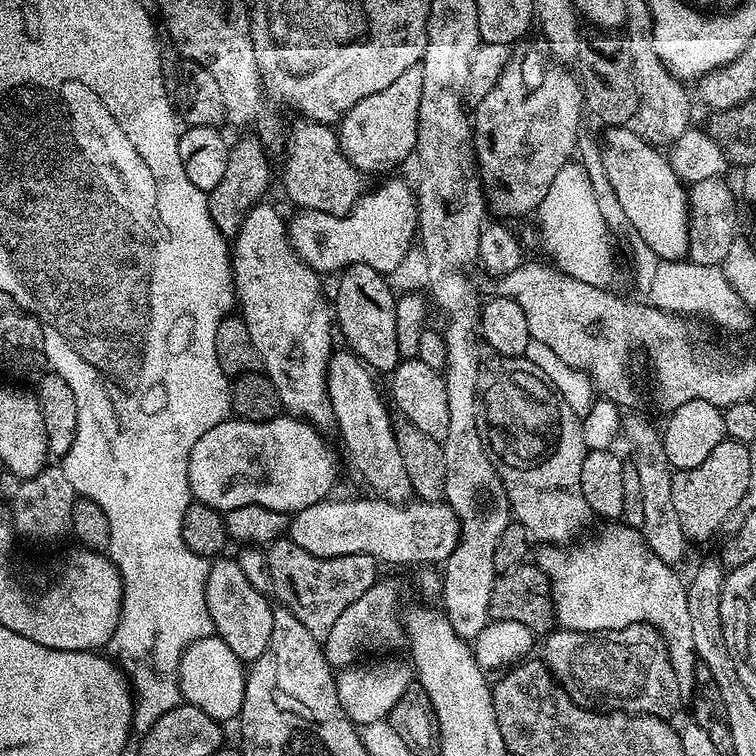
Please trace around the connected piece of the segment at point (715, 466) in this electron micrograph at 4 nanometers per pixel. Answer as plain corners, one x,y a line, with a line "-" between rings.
725,438
720,444
710,450
710,454
697,468
677,471
672,476
671,506
674,514
677,515
677,522
689,541
708,540
720,526
724,526
729,515
736,509
741,502
750,474
750,454
748,445
740,444
737,440

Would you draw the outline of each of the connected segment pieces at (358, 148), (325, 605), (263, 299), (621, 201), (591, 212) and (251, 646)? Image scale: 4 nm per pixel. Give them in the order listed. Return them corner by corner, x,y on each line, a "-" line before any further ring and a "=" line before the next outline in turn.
412,90
409,96
392,96
391,91
370,94
362,98
349,112
339,117
337,134
340,148
344,156
354,167
361,170
368,168
392,168
403,162
407,156
411,157
416,150
416,118
420,111
420,93
=
279,538
267,547
268,579
271,591
283,607
295,614
316,640
323,642
337,618
350,602
358,602
370,586
377,583
378,561
366,553
352,553
338,559
320,560
302,550
290,538
=
276,212
270,213
261,222
260,236
239,240
235,241
237,244
234,244
234,248
240,251
240,257
237,255
232,261
238,312
246,322
246,330
250,330
250,342
254,342
254,350
258,350
262,371
270,378
270,382
274,382
280,407
285,413
324,430
327,424
333,423
331,402
328,401
327,370
328,360
334,351
334,312
329,301
327,304
320,293
321,277
292,251
285,225
282,220
280,224
280,216
=
610,126
604,131
602,140
602,154
600,162
602,170
614,192
623,216
634,228
634,233
644,241
650,250
655,252
659,261
681,261
687,257
688,252
688,225
689,209
687,189
677,174
673,172
667,157
657,148
642,139
637,131
631,127
=
569,162
558,170
541,200
538,216
544,248
552,255
551,263
560,272
595,287
607,289
612,284
612,248
608,245
608,228
604,225
592,180
582,165
=
216,558
209,563
209,572
205,580
204,590
206,609
209,610
210,618
213,620
215,635
220,636
222,642
226,642
226,646
230,646
230,650
234,650
234,654
241,662
251,662
257,660
264,653
270,642
273,605
268,604
264,598
265,593
253,586
250,578
246,578
246,574
242,574
242,568
238,566
238,562
234,558
224,559

